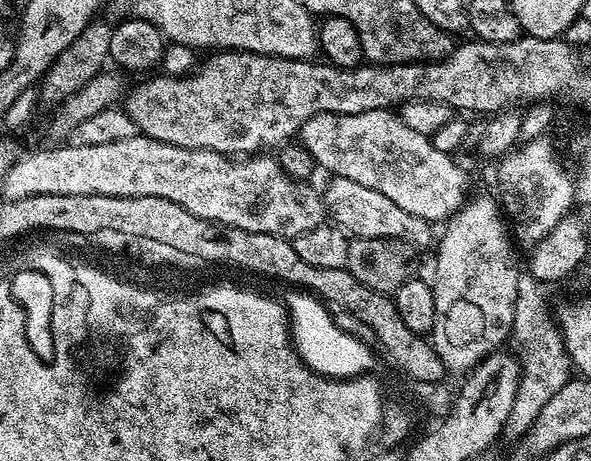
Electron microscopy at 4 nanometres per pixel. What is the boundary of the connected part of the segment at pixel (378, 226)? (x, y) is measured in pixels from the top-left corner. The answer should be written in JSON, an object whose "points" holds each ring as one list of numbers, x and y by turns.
{"points":[[332,177,329,182,327,187,324,187,322,191,325,208,333,222,351,236,360,238,396,238,410,242,419,249,425,249,432,239,433,241,435,240,436,234,434,235,432,231,433,226,431,222,422,220,420,217,404,211,402,207,399,207,398,204,394,203,392,199,387,198,386,195,379,194,378,191,373,191,370,187,365,187,362,183,357,183,345,177]]}

